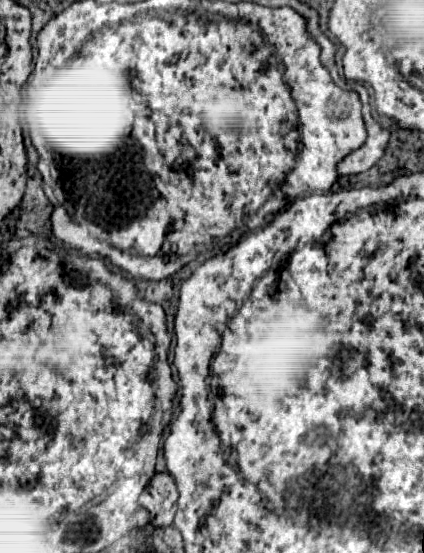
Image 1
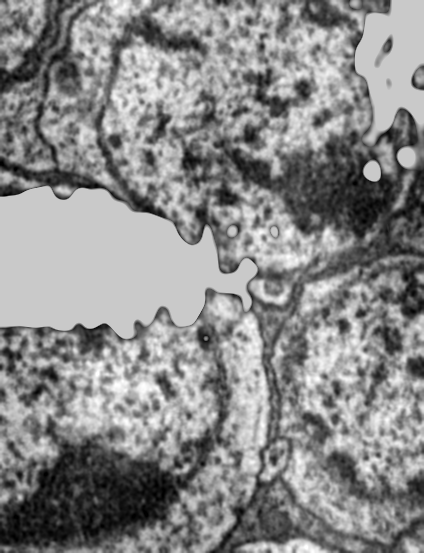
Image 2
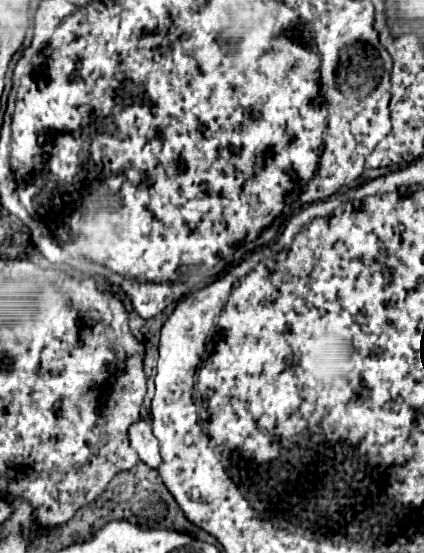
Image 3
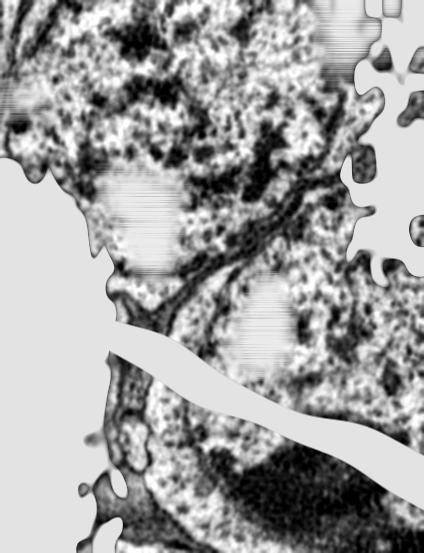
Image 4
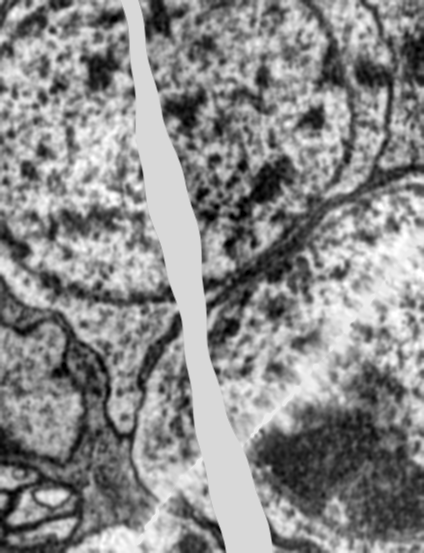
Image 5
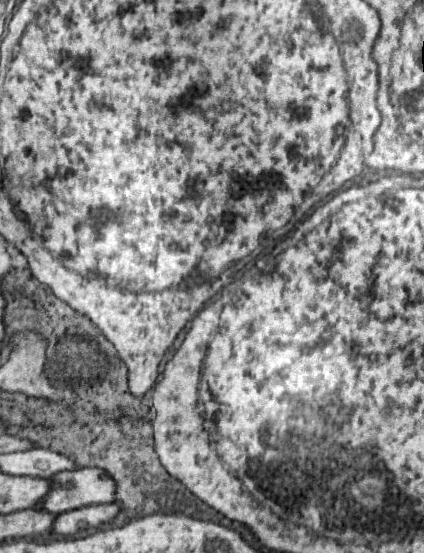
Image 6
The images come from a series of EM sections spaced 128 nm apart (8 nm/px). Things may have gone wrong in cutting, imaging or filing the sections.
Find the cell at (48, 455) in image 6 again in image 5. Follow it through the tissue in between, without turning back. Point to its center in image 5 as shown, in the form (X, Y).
(11, 478)

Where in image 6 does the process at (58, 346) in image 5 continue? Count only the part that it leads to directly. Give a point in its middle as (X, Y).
(24, 372)

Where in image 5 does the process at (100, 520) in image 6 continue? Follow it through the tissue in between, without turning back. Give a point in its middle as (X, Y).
(59, 530)

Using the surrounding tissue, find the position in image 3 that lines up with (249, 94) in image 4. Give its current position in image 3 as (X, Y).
(246, 101)

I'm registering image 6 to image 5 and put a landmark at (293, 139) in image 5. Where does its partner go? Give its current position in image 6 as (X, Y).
(285, 136)

